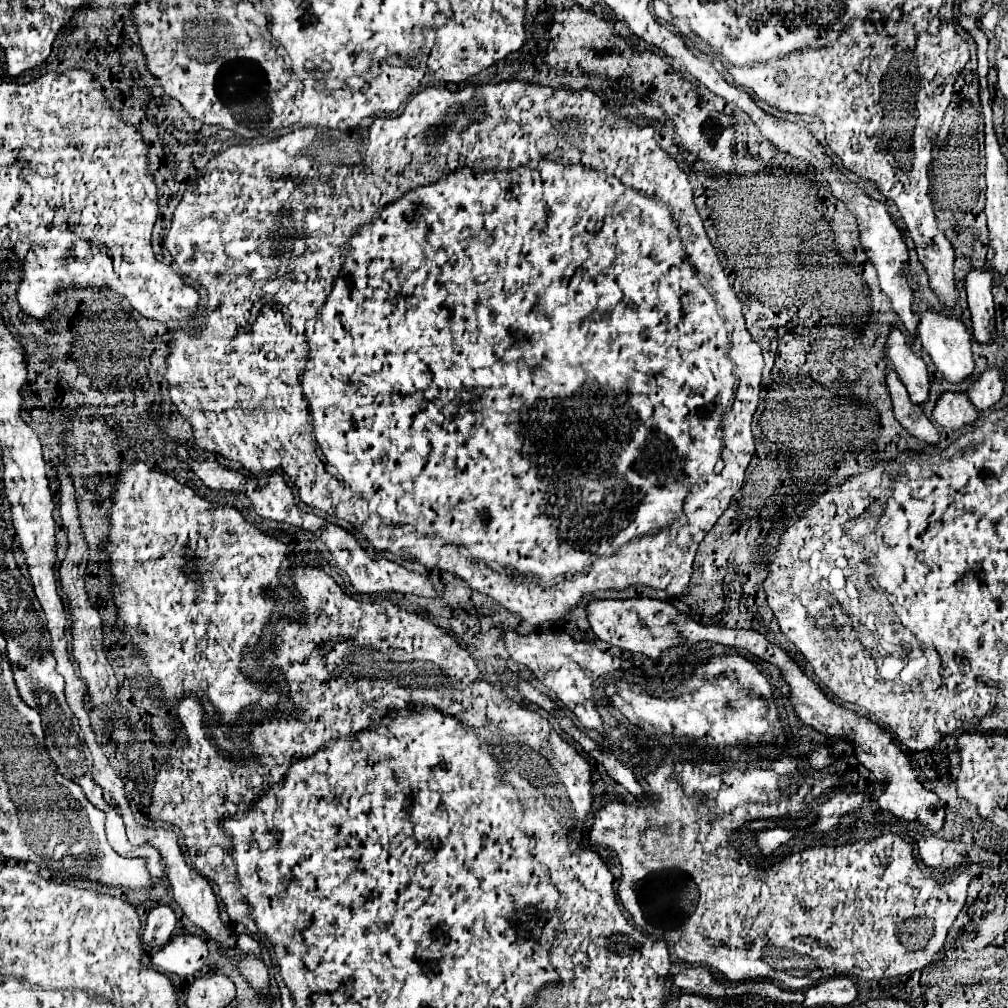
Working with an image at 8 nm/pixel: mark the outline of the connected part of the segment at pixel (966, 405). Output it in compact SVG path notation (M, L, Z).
M944 392L934 408L934 420L946 430L958 430L978 418L976 406L962 392Z

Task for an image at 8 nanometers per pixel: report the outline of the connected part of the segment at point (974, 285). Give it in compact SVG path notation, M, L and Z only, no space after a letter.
M972 268L966 276L968 310L972 314L972 330L978 342L992 340L994 334L994 302L992 302L994 274L988 268Z

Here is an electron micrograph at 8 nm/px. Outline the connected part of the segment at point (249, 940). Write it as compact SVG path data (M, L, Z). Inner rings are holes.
M236 934L236 948L242 950L246 956L262 958L262 948L260 948L258 940L252 938L250 934Z

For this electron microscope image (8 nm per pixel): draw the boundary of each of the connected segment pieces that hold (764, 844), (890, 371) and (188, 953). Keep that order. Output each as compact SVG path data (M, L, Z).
M774 828L774 830L766 830L766 832L760 832L758 834L758 846L764 854L772 854L780 844L788 842L790 840L790 832L782 830L782 828Z
M886 362L886 388L888 388L890 398L892 398L892 408L894 408L896 420L912 436L916 436L928 444L936 444L938 442L936 426L924 416L922 406L914 404L908 398L908 390L906 390L906 386L902 386L902 382L900 382L900 378L890 362Z
M192 934L172 936L166 946L152 954L152 964L158 972L174 976L192 976L208 956L206 942Z

